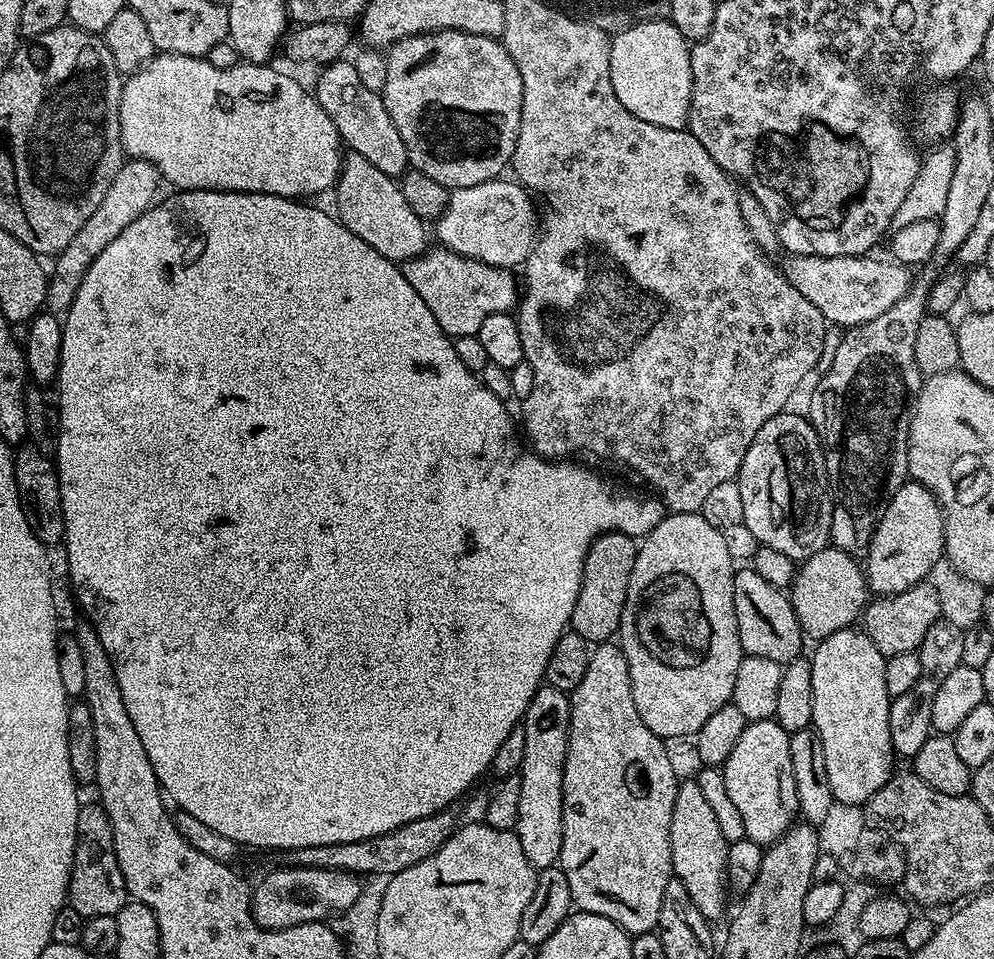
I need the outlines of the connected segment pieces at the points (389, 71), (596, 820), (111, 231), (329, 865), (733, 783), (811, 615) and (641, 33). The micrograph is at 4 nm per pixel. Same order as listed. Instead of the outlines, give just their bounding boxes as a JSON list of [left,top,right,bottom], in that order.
[[383,30,522,190],[558,642,678,934],[45,159,160,314],[290,810,458,878],[722,718,798,846],[790,546,870,642],[610,20,692,128]]

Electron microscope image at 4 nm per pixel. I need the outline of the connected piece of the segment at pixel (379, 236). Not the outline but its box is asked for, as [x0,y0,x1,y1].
[334,151,430,262]

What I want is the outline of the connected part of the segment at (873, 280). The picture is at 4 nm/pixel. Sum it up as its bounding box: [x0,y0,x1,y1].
[782,255,910,330]

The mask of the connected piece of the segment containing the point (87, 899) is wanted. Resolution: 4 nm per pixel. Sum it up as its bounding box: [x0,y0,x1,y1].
[67,802,130,916]

